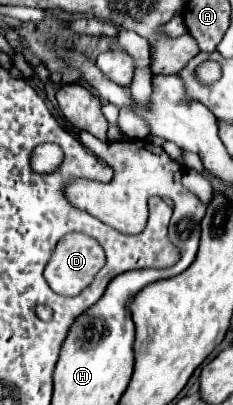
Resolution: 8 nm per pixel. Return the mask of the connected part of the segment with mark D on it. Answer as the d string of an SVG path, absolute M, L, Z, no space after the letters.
M72 233L58 243L54 265L46 267L44 277L54 293L64 297L76 297L92 283L102 265L102 247L82 233Z

